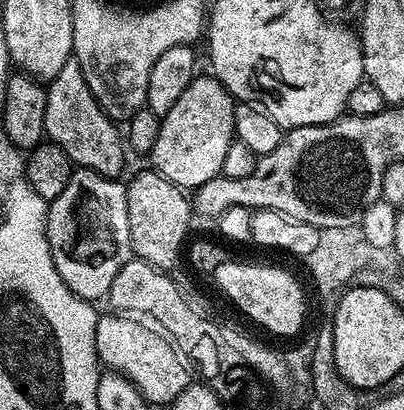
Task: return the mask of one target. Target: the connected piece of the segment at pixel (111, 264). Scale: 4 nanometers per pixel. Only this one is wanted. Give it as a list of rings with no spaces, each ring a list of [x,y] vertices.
[[[77,168],[62,195],[58,195],[58,199],[51,201],[48,206],[46,235],[54,267],[58,275],[62,275],[66,287],[70,287],[70,291],[74,291],[74,295],[83,301],[103,302],[114,283],[114,275],[118,275],[118,271],[122,271],[122,267],[133,256],[127,184],[115,177],[103,177],[89,169]]]

